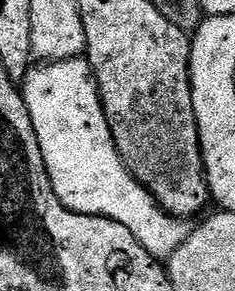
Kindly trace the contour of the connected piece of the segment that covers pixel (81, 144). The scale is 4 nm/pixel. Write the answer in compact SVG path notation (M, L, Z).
M80 57L34 65L25 77L23 93L55 196L59 196L59 200L68 210L91 216L103 216L115 220L115 224L123 224L123 228L127 228L127 232L131 232L131 236L135 236L135 240L139 240L139 244L143 244L143 248L147 248L147 252L151 252L154 258L169 259L175 248L179 248L179 244L187 240L191 229L190 223L183 218L172 218L149 195L147 188L143 188L135 181L123 164L115 148L107 116L103 112L103 104L97 91L97 79L94 78L93 69L89 67L88 61Z

